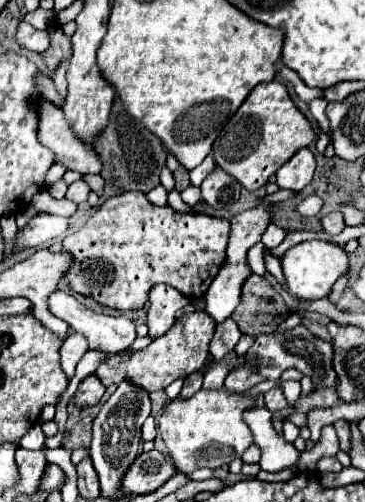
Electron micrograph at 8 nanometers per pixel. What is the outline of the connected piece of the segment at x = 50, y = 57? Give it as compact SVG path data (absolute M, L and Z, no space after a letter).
M56 23L50 25L48 33L50 33L50 41L52 41L52 43L50 43L50 47L42 53L42 59L44 59L44 63L54 71L60 61L70 59L72 47L70 47L70 37L66 37Z

